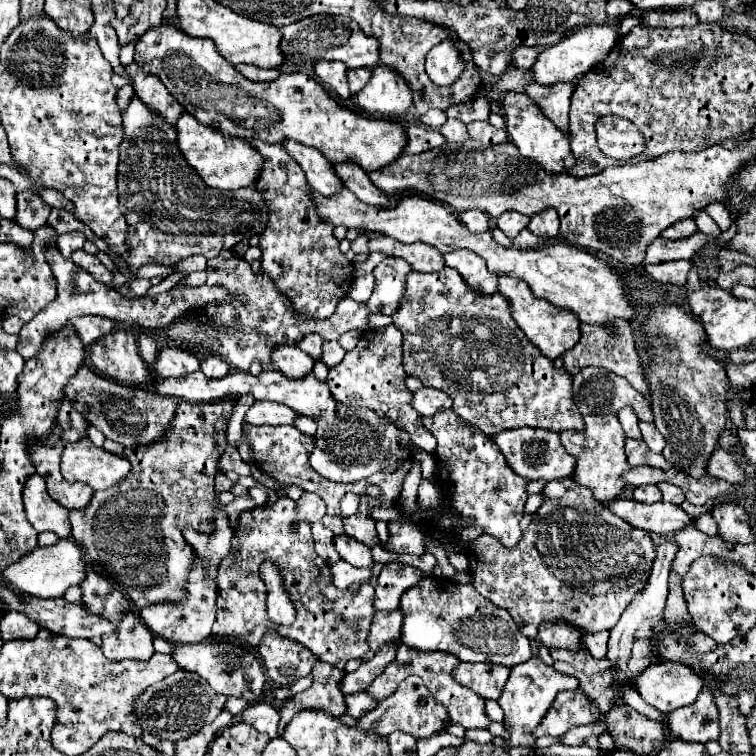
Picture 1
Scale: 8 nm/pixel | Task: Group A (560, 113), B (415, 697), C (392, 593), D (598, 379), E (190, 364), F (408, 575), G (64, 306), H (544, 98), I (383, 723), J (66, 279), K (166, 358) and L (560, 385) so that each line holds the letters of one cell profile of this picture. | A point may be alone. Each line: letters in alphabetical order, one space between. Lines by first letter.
A H
B I
C F
D
E K
G J
L

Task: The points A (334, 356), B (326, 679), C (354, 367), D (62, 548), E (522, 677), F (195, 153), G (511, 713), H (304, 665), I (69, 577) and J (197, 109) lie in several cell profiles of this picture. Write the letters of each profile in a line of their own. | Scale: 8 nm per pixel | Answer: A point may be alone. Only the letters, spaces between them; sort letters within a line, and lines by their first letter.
A
B
C
D I
E G
F
H
J

